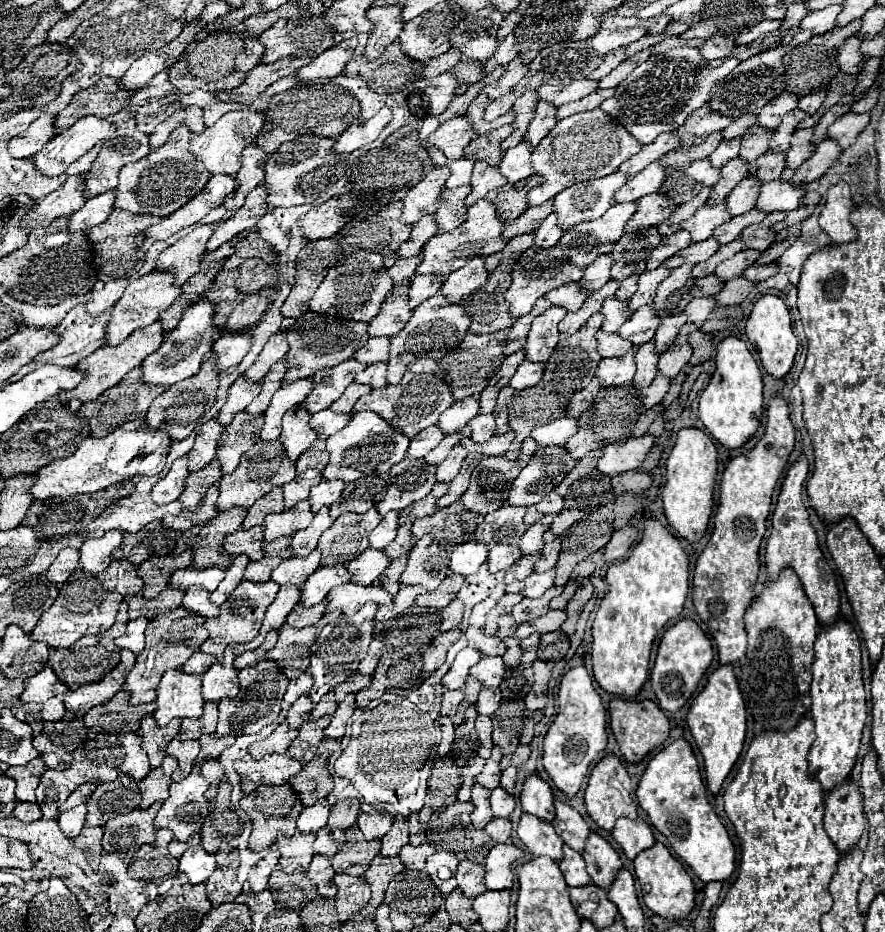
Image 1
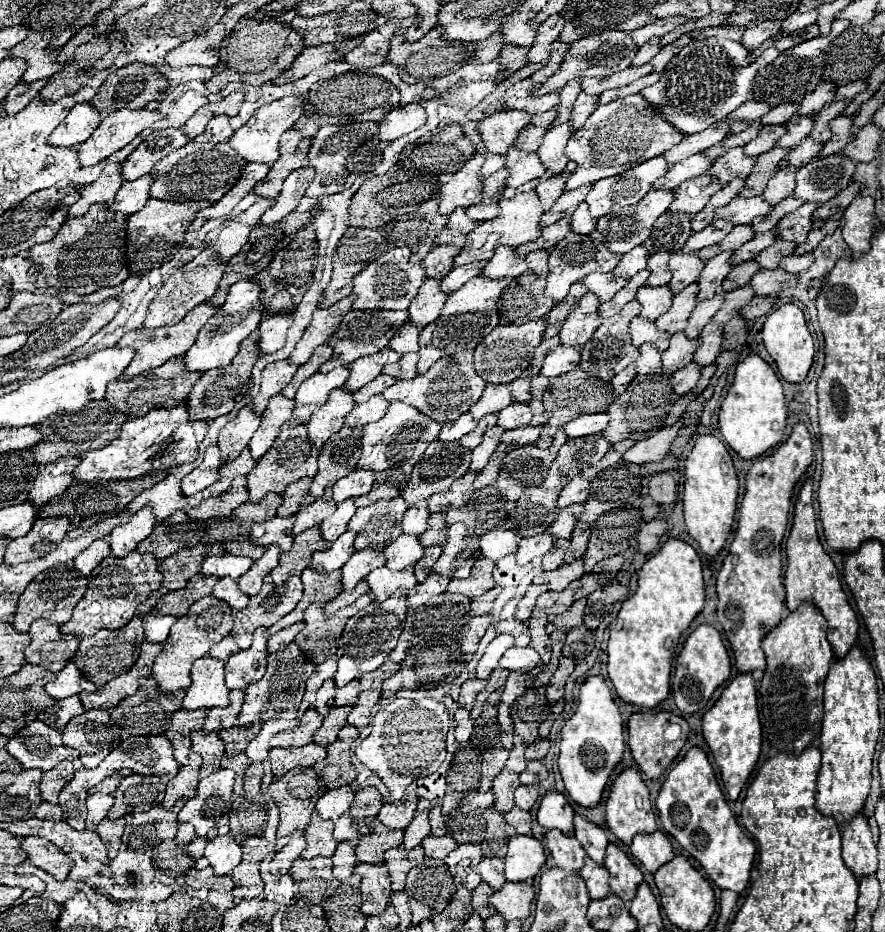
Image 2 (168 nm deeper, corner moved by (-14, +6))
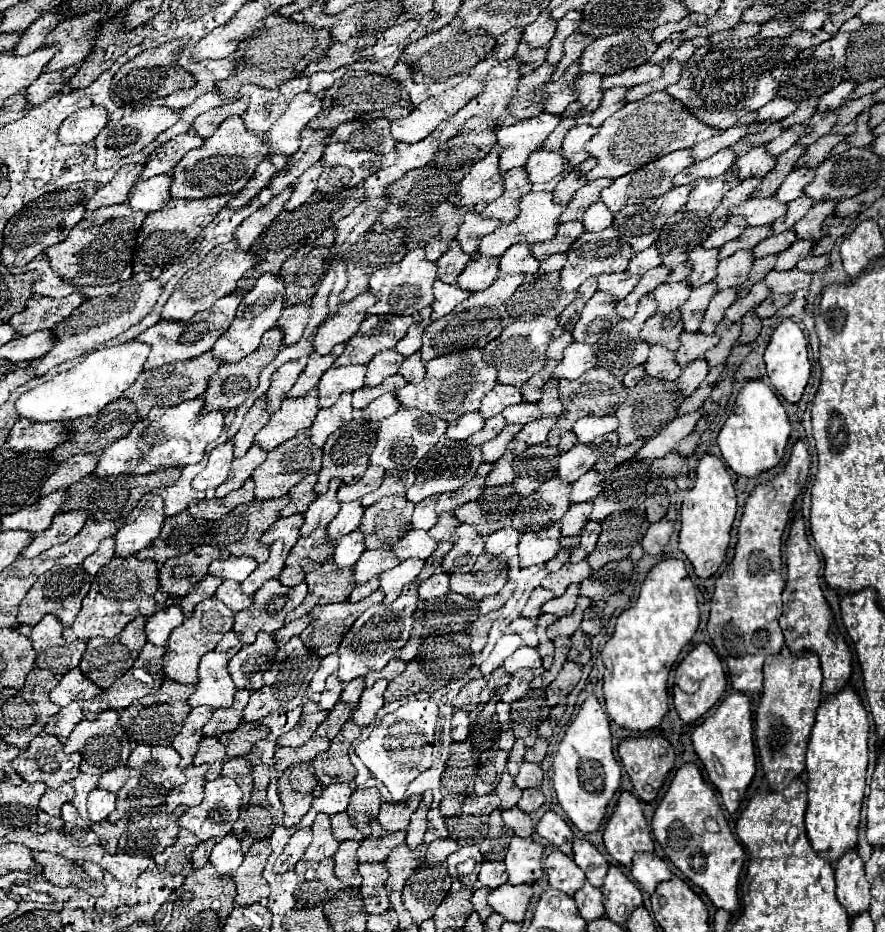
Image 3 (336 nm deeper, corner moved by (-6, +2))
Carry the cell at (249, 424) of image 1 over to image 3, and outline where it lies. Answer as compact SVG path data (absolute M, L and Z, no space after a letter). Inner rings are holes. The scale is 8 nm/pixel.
M316 387L298 399L284 399L282 407L270 417L268 425L256 433L254 445L260 445L264 451L272 451L280 443L284 443L288 437L294 437L300 429L306 429L312 425L316 413Z

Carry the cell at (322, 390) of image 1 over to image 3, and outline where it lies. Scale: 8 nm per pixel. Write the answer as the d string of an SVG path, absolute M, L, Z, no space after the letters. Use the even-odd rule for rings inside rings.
M388 349L388 351L380 351L376 353L376 357L372 357L372 361L366 365L368 371L366 371L366 385L368 387L374 387L378 385L380 381L384 381L386 377L394 375L398 371L398 365L404 361L404 357L394 351L394 349Z

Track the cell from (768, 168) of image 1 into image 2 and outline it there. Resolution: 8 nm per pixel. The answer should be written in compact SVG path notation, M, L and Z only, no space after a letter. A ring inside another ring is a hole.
M806 137L798 147L794 147L788 155L788 163L794 165L794 167L802 167L806 165L808 161L816 159L820 155L820 149L822 149L822 141L812 141L810 137Z

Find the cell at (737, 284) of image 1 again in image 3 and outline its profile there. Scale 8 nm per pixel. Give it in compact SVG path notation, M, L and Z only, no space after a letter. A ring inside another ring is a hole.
M790 269L790 271L770 271L764 279L764 285L768 285L768 289L772 293L794 293L798 289L806 289L810 285L810 273L802 273L798 269Z

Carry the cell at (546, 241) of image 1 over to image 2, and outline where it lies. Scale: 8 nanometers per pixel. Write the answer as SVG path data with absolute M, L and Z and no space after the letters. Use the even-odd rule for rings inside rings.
M580 203L580 207L572 215L572 231L586 235L586 233L592 233L596 229L596 223L598 223L598 219L590 215L588 205Z

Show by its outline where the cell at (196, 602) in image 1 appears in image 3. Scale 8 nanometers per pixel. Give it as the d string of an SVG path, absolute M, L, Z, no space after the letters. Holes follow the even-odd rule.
M222 581L222 585L216 589L216 597L234 613L252 605L252 597L244 595L236 581Z

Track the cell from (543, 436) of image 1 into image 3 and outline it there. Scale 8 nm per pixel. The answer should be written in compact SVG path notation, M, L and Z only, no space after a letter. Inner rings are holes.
M604 415L604 417L582 417L572 425L572 433L578 437L580 443L592 443L596 437L602 437L618 427L618 419L614 415Z

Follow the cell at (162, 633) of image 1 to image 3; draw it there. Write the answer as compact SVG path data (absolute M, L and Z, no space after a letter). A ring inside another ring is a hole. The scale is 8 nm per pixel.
M216 597L204 599L196 605L196 609L192 611L192 615L188 619L184 619L184 623L180 627L174 629L174 633L168 637L166 643L166 653L164 653L164 675L172 681L180 681L182 685L196 685L198 677L196 677L196 669L198 669L198 661L204 653L212 651L216 647L216 643L224 637L224 633L228 633L234 625L234 613Z

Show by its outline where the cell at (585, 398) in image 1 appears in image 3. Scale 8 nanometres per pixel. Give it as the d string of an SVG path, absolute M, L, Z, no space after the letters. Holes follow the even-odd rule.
M644 365L632 367L632 369L624 375L624 381L622 381L622 383L624 383L624 387L630 387L630 389L632 389L642 377L644 377Z

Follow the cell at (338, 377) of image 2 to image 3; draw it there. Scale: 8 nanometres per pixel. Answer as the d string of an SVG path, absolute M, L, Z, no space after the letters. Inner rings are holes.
M344 365L328 369L318 381L318 405L320 409L332 407L340 393L364 387L366 365Z

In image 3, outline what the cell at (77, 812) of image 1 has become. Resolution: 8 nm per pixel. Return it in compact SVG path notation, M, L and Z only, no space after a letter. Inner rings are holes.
M94 789L88 795L88 819L90 821L102 821L114 811L114 801L116 795L104 789Z

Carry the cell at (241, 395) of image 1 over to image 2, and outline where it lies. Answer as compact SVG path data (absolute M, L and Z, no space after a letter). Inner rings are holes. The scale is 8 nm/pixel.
M276 361L262 371L262 387L260 387L260 393L252 401L252 405L256 405L256 413L260 415L264 413L270 397L278 395L290 383L296 371L298 371L298 365L290 361Z

